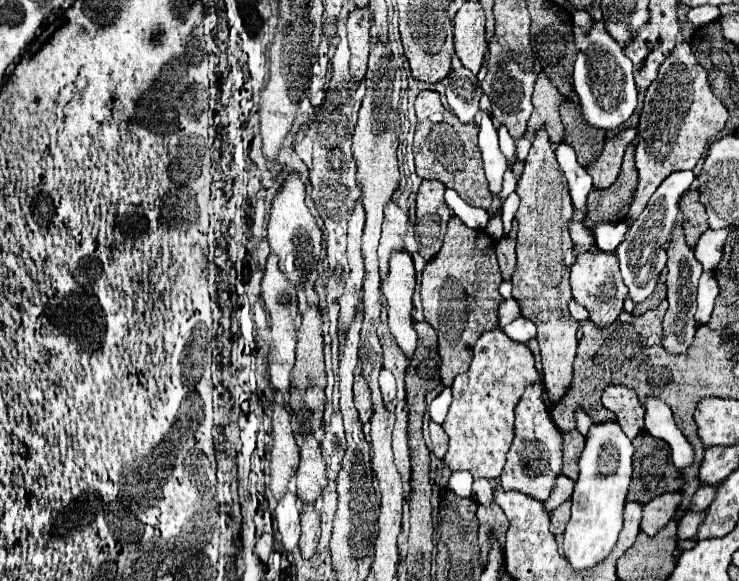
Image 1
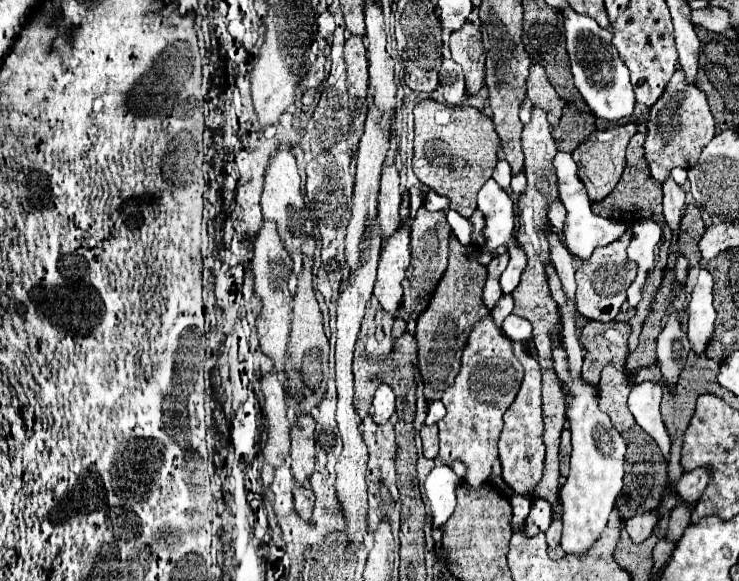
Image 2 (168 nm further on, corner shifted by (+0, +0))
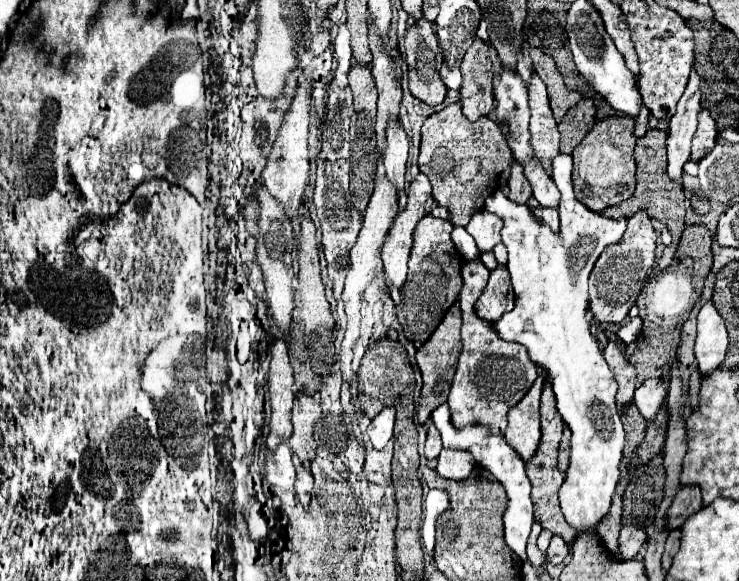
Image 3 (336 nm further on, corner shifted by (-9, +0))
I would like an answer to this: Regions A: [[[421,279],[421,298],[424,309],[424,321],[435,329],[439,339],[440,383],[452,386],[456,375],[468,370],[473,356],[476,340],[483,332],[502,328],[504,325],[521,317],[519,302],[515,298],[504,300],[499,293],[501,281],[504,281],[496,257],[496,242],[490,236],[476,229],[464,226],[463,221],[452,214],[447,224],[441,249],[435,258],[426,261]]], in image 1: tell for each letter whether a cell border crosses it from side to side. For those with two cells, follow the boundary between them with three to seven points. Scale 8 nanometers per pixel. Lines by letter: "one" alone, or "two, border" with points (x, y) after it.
A: two, border (503, 299), (497, 311), (499, 327)

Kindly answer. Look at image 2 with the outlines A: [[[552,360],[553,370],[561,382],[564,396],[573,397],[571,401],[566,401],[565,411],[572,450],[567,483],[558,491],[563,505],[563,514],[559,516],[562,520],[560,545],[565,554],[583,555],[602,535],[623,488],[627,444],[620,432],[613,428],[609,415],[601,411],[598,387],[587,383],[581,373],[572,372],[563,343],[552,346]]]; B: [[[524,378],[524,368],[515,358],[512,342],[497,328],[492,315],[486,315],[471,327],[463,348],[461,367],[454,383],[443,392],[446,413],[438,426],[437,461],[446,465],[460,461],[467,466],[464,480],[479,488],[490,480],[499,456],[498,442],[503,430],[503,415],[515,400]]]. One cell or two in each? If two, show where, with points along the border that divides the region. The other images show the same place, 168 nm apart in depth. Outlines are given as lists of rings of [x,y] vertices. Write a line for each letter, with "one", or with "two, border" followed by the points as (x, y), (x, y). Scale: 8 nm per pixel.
A: one
B: one

